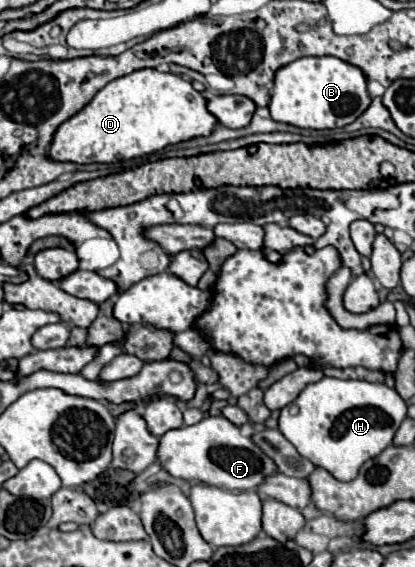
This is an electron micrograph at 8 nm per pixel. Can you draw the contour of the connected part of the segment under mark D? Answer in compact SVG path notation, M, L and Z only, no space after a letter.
M142 68L132 74L120 76L112 82L108 82L102 90L96 92L96 96L72 118L62 122L58 130L54 132L52 144L48 148L48 156L52 160L60 162L78 162L78 164L90 164L90 162L116 162L116 160L130 160L138 158L156 150L162 150L170 144L178 144L184 140L190 140L194 136L208 136L218 120L210 112L206 112L206 98L202 98L200 92L192 88L190 82L182 80L176 74L162 74L152 68Z

